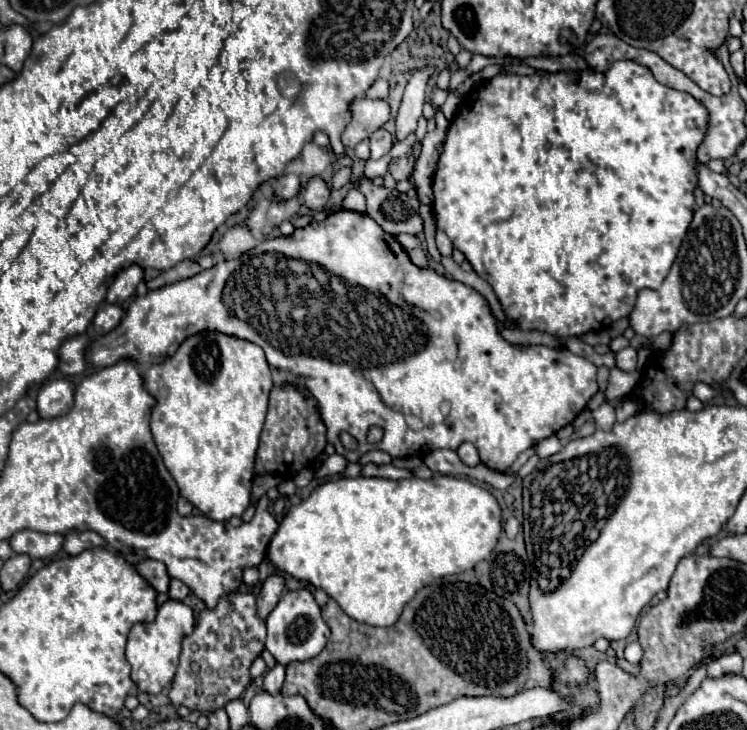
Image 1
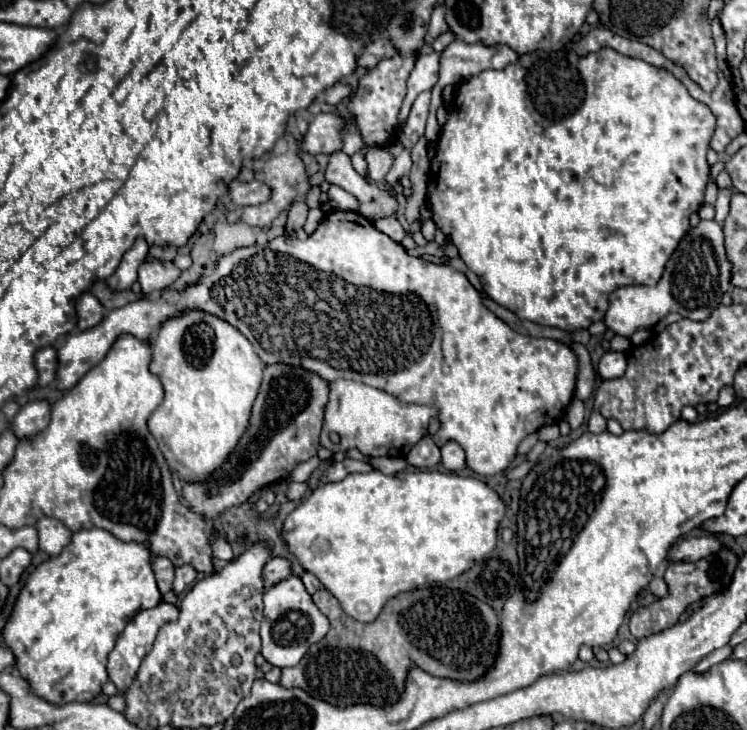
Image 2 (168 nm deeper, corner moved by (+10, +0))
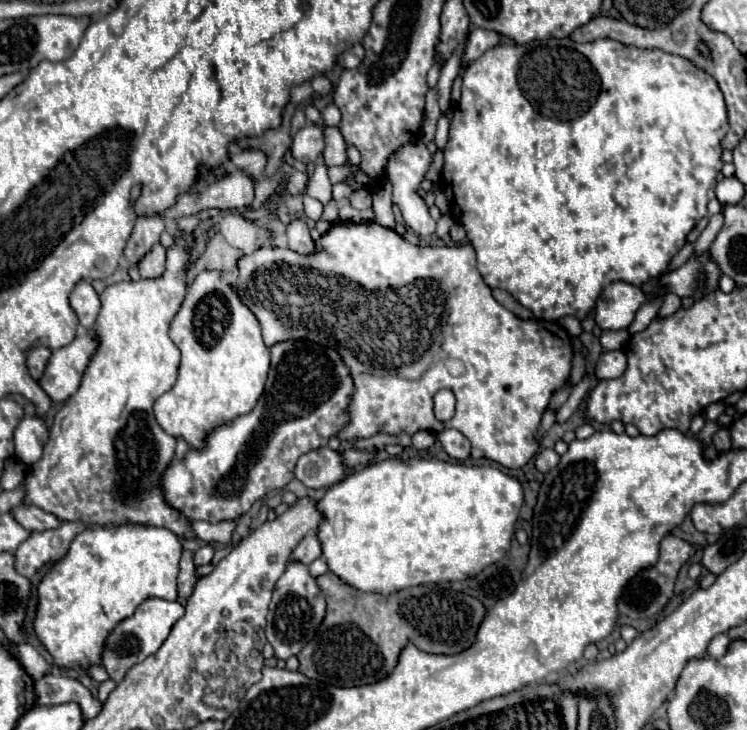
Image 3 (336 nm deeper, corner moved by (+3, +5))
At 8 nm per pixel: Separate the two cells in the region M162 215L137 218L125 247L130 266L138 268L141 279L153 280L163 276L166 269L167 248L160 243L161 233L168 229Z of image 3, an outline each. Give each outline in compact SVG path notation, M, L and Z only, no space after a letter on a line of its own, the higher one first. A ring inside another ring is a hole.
M162 215L137 218L129 241L125 247L126 259L130 266L138 266L154 244L160 243L161 233L168 229Z
M161 243L154 244L143 260L139 262L138 268L141 279L153 280L163 276L166 269L167 248Z

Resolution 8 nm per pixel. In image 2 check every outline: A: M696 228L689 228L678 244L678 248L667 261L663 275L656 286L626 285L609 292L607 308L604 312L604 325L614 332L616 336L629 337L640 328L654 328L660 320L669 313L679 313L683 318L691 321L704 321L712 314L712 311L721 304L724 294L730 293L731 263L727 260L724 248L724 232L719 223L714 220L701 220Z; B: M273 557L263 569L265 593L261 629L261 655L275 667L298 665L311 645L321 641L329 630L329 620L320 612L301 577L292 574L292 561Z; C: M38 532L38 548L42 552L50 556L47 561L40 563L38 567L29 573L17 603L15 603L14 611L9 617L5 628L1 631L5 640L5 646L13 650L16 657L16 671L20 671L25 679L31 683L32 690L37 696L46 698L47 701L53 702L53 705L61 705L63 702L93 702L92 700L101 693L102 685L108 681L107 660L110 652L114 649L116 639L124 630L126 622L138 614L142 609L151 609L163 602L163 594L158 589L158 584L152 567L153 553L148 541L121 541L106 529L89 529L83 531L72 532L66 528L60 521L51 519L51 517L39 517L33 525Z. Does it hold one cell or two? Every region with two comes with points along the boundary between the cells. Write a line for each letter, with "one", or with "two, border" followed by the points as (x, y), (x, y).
A: one
B: two, border (292, 575), (290, 574), (286, 578), (282, 578), (265, 588)
C: two, border (72, 532), (69, 541), (60, 552), (50, 556)

